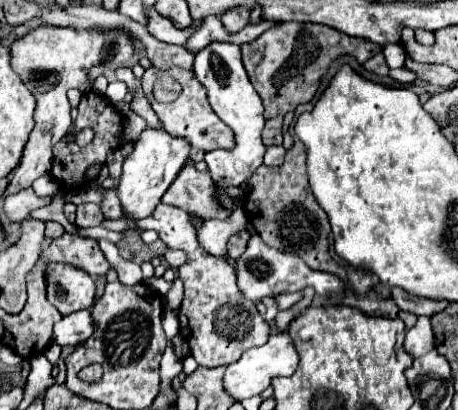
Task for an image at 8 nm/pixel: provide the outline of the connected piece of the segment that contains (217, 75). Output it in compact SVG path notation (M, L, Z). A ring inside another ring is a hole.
M215 41L215 43L207 45L205 49L201 49L195 55L193 71L195 71L197 79L205 85L213 111L219 115L219 119L225 125L229 125L233 129L235 141L237 141L237 145L231 151L219 149L219 151L205 153L209 173L217 187L229 187L229 185L239 187L263 163L263 155L265 155L265 145L261 141L261 129L265 125L263 105L261 105L261 97L253 89L253 85L245 73L245 67L241 63L241 47L235 43L223 43L223 41Z

